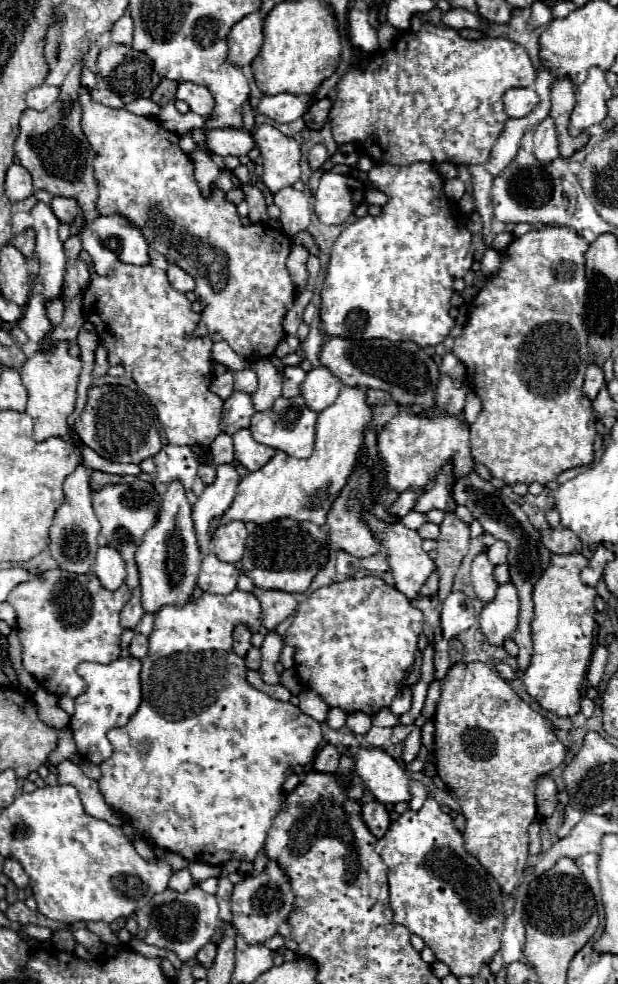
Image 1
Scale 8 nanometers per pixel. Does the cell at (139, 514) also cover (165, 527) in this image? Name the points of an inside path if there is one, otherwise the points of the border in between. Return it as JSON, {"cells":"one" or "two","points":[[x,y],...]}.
{"cells":"two","points":[[139,587],[140,575],[135,553],[138,546],[142,543],[144,534],[157,522],[161,506],[161,495]]}

